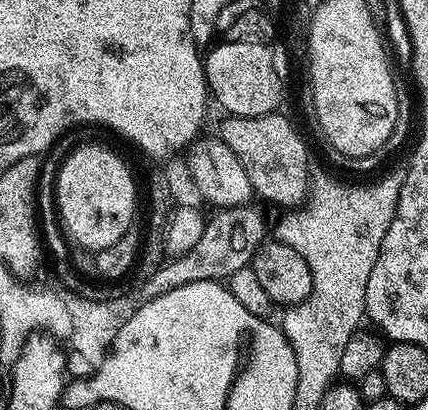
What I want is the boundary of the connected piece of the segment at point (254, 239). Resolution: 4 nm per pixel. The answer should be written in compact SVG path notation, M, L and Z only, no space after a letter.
M242 206L240 208L223 208L212 213L205 222L205 229L199 238L199 242L195 242L195 246L191 246L191 250L187 250L187 254L182 256L174 256L166 259L162 268L157 268L145 281L141 284L142 301L154 300L157 296L167 294L171 290L175 290L179 286L187 286L191 282L207 282L215 280L218 282L228 281L229 276L235 274L237 270L252 265L253 255L260 244L264 244L267 239L265 233L265 220L259 213L253 209L253 206Z

